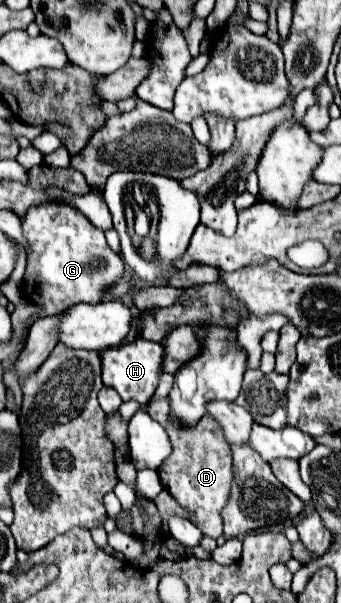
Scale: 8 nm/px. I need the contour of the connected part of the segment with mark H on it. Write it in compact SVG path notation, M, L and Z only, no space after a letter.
M135 338L133 342L121 344L117 348L107 348L101 352L101 368L103 368L103 384L119 392L123 402L135 400L139 404L147 404L157 388L161 374L161 356L163 348L157 342L149 342L143 338Z

